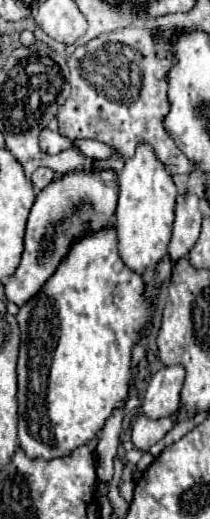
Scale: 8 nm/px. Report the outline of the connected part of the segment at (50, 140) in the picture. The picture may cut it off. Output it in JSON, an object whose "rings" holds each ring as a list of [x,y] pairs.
{"rings":[[[44,129],[44,131],[42,131],[42,135],[40,135],[40,147],[42,147],[42,151],[48,153],[48,155],[58,155],[60,151],[72,149],[72,147],[76,149],[74,141],[66,139],[66,137],[62,137],[60,133],[54,133],[54,131],[50,131],[50,129]]]}

